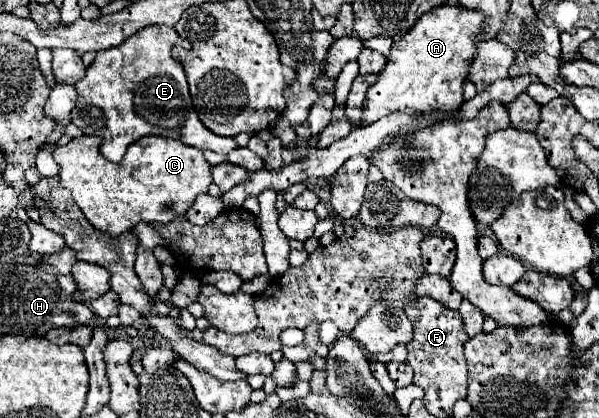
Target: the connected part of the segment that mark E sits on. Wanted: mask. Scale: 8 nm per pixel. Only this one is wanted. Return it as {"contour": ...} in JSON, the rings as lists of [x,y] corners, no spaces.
{"contour":[[[168,26],[142,28],[140,32],[132,34],[128,40],[124,40],[120,46],[100,50],[96,54],[94,62],[90,64],[90,68],[86,70],[86,76],[76,82],[78,100],[76,100],[76,108],[72,110],[72,124],[76,124],[84,134],[102,138],[100,152],[106,160],[120,162],[126,152],[126,146],[130,146],[132,142],[136,142],[144,136],[152,136],[152,134],[164,136],[164,138],[174,138],[174,140],[180,140],[184,144],[198,148],[198,150],[212,150],[218,154],[228,154],[238,147],[234,138],[216,136],[200,122],[196,110],[192,108],[192,98],[188,92],[188,82],[186,82],[184,70],[182,70],[180,62],[176,62],[170,56],[172,46],[176,46],[176,44],[186,46],[186,40],[180,38],[174,28],[168,28]]]}

